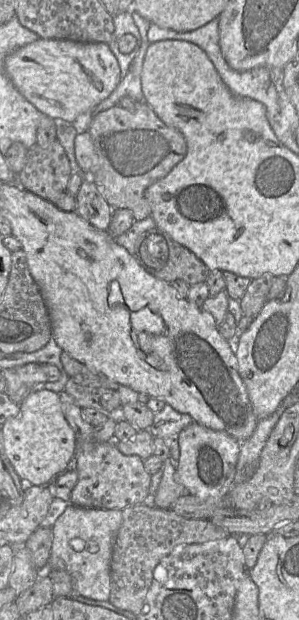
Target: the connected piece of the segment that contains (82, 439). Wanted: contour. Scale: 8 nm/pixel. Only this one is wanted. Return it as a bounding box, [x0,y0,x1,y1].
[60,391,151,509]

